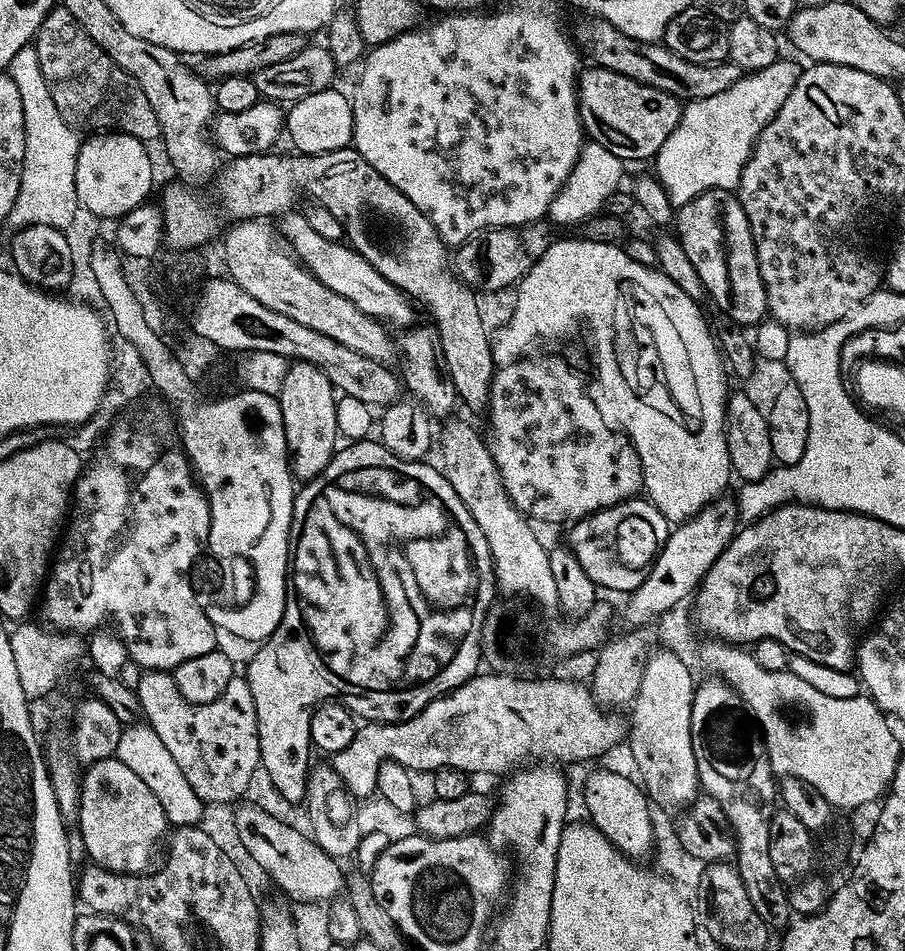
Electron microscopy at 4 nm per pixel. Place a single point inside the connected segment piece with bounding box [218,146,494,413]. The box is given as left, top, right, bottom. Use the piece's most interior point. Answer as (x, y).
(263, 185)

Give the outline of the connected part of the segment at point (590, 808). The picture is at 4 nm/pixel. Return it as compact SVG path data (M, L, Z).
M608 768L592 771L584 782L584 806L590 814L588 818L592 826L612 845L631 860L643 860L653 853L655 837L648 814L647 793L635 779L632 780Z

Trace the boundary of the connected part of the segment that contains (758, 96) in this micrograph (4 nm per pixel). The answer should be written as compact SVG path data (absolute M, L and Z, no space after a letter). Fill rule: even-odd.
M781 58L762 70L742 75L738 82L734 82L734 86L730 86L730 90L722 90L722 94L714 94L714 98L689 100L683 105L678 126L674 126L674 134L670 134L666 142L662 142L654 157L654 175L664 185L671 204L685 204L698 198L698 194L715 188L739 189L744 167L752 156L752 145L766 125L776 117L782 102L790 98L790 90L794 90L801 71L801 65Z

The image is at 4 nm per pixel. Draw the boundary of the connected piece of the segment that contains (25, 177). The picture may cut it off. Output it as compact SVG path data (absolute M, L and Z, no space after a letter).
M35 47L18 50L18 54L14 54L8 64L6 75L14 78L14 86L18 86L26 130L26 158L22 166L22 182L18 198L14 202L14 210L10 210L8 215L8 224L16 230L35 224L68 230L76 212L78 213L76 159L82 143L81 137L77 129L68 125L58 112L39 68Z

